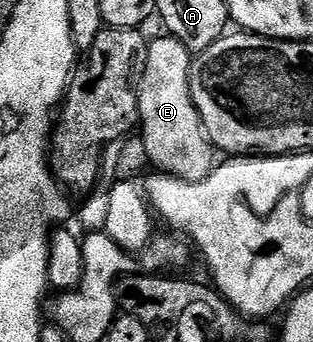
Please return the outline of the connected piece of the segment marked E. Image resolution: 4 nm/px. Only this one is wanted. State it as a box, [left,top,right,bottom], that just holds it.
[137,34,215,180]

